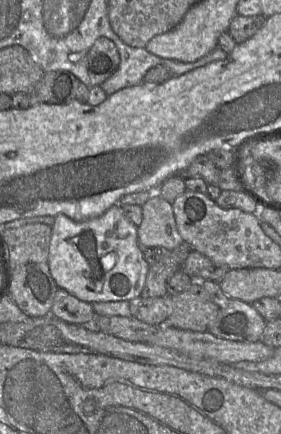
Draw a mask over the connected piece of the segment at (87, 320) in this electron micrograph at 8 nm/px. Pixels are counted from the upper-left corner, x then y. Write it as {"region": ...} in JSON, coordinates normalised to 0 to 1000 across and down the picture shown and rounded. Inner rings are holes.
{"region":[[[217,664],[196,680],[181,726],[267,749],[324,747],[342,730],[324,698],[281,691]]]}

